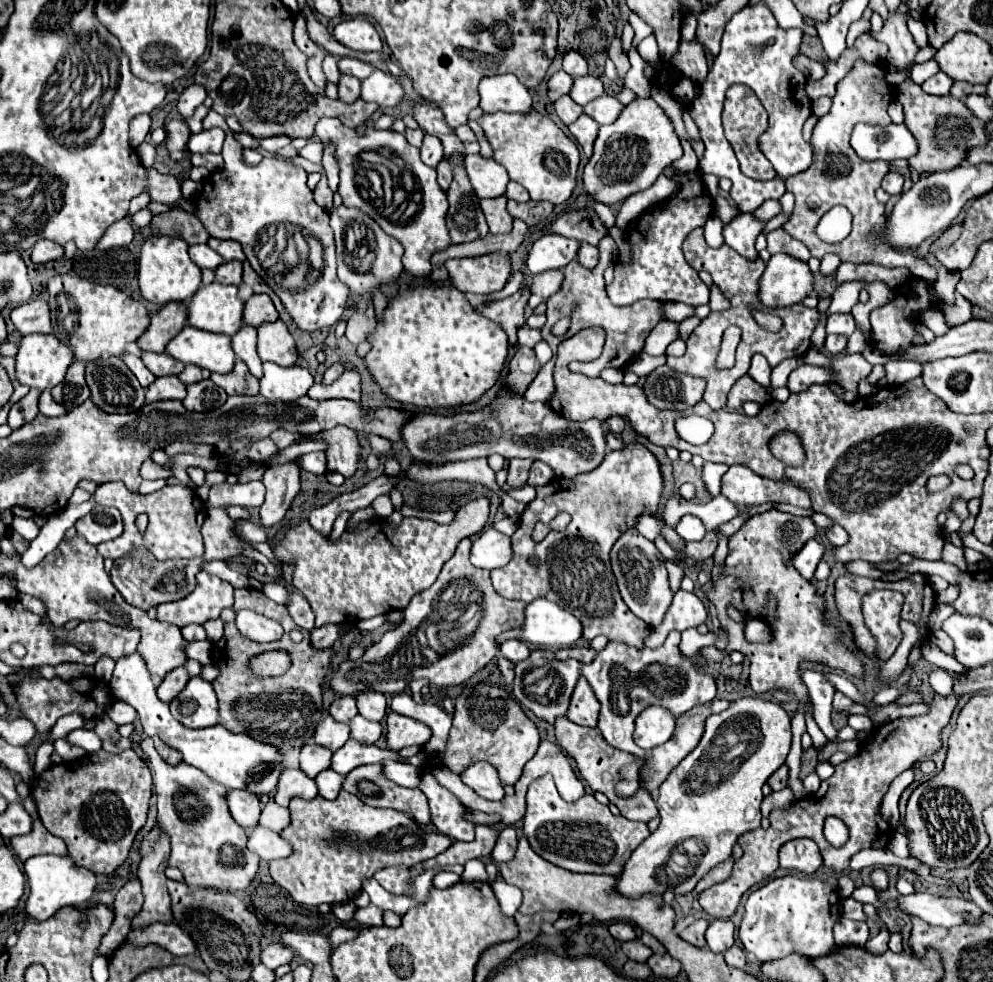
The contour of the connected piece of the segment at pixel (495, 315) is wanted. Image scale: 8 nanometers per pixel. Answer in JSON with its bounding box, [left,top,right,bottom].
[477,287,529,347]

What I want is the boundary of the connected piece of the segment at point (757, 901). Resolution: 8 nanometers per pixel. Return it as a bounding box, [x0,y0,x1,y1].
[739,873,841,963]

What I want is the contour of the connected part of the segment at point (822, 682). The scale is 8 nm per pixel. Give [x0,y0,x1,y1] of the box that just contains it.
[801,671,835,737]

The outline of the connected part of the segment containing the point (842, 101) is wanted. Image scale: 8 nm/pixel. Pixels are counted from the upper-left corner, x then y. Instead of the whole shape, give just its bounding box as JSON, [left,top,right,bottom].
[783,59,937,283]

